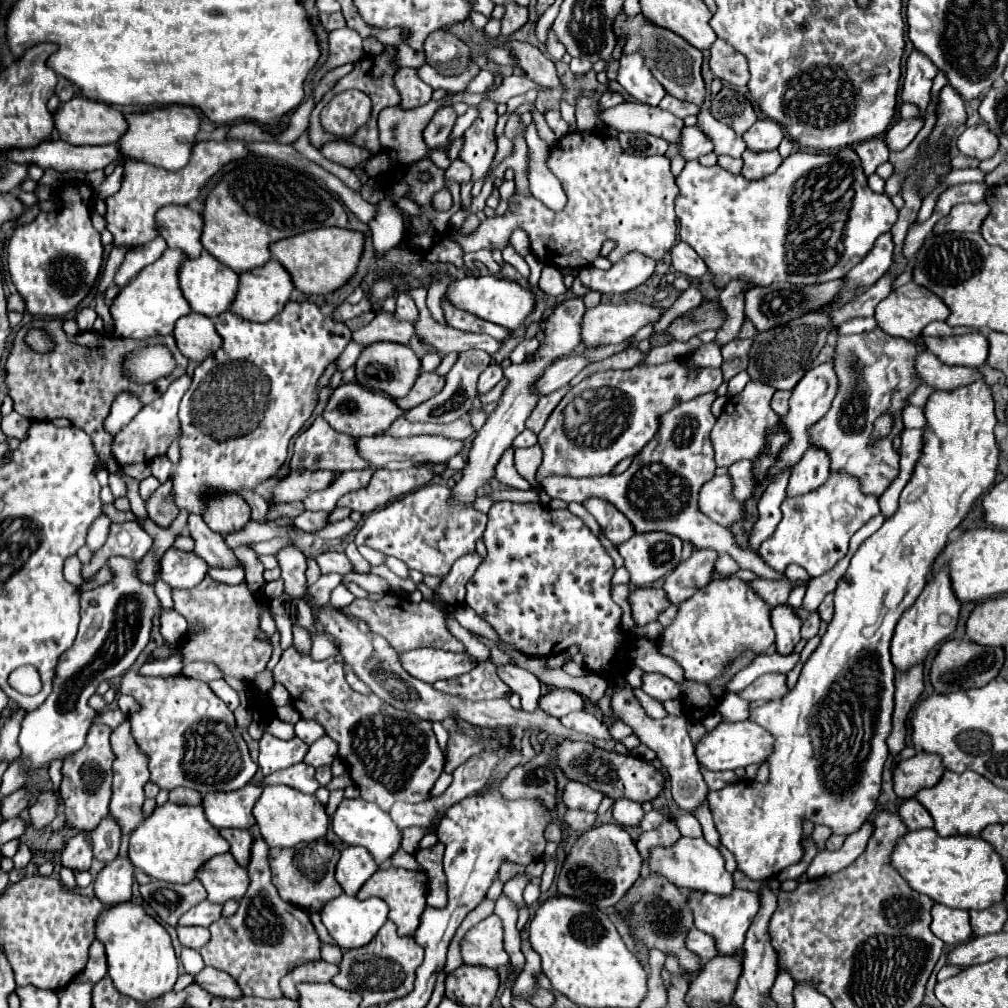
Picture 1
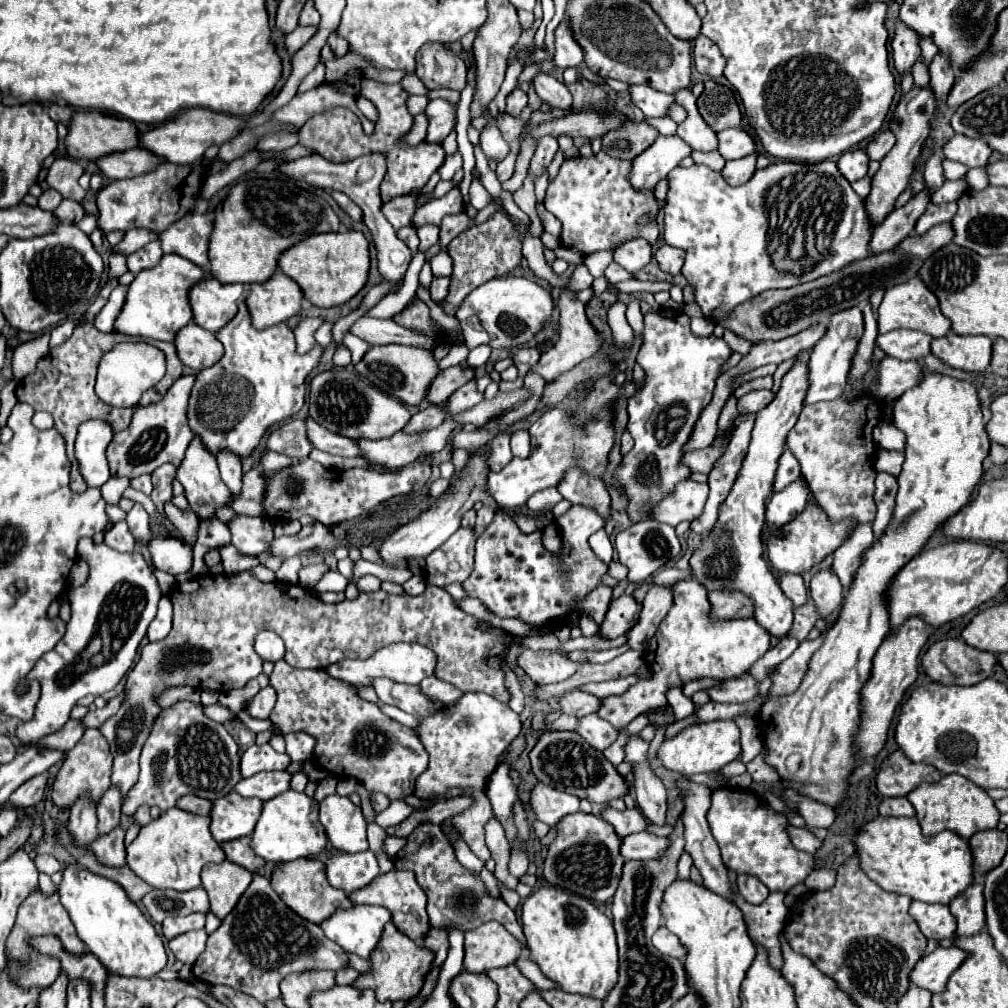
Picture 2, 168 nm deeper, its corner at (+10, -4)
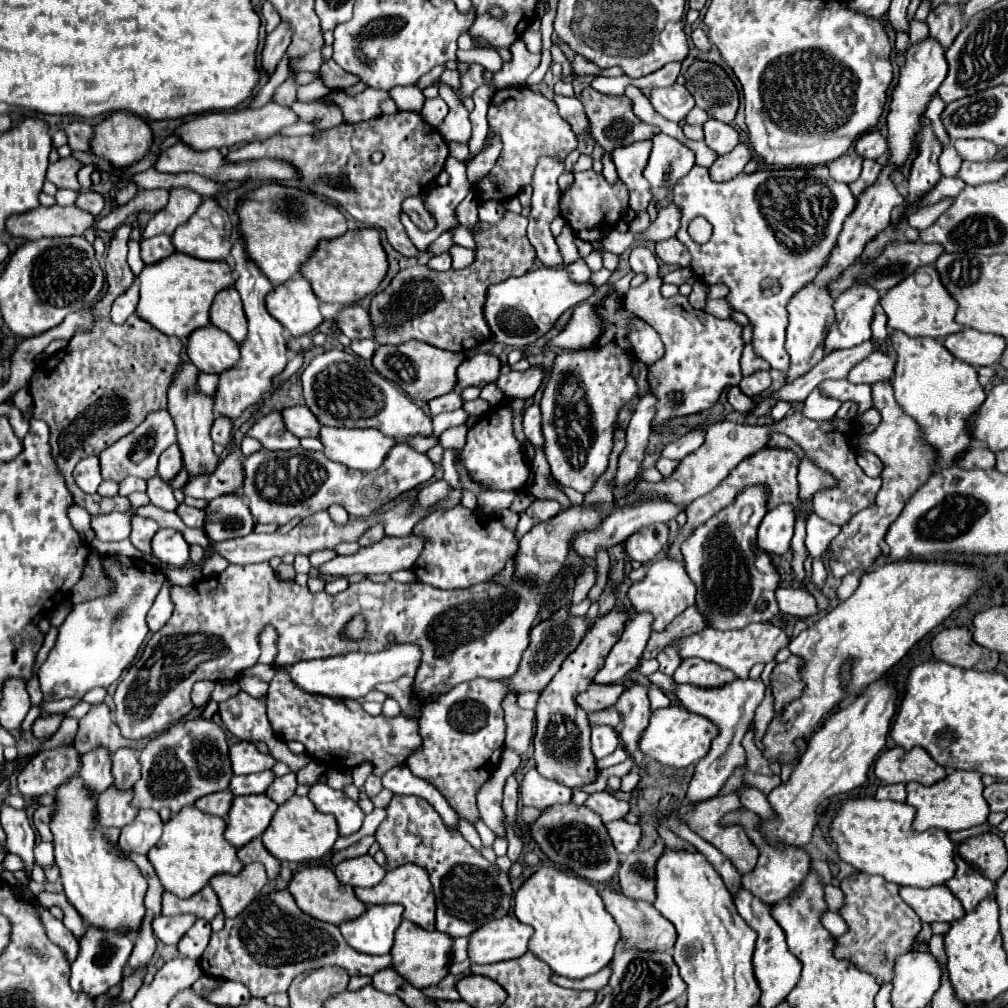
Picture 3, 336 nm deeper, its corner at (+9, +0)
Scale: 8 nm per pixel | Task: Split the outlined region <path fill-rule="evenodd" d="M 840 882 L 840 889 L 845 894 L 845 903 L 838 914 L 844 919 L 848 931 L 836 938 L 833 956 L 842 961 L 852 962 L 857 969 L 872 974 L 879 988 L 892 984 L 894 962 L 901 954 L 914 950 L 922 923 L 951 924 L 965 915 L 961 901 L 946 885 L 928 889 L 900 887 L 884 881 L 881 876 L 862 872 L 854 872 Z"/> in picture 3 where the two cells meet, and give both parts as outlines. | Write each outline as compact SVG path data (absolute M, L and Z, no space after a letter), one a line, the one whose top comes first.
M854 872L840 882L845 903L838 914L844 919L848 931L836 938L833 956L872 974L879 988L892 984L894 962L901 954L912 952L918 942L917 935L922 925L920 917L903 901L899 894L900 886L884 881L881 876Z
M946 885L919 889L900 887L903 901L917 913L922 923L943 922L951 924L965 915L961 901L951 893Z

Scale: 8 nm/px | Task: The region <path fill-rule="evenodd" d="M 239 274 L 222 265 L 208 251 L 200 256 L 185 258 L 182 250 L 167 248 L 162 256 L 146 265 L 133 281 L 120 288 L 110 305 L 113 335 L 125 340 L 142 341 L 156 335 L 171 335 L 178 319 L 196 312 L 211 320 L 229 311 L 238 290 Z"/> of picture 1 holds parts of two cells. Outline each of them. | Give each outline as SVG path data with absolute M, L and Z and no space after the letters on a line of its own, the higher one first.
M167 248L162 256L146 265L133 281L120 288L120 293L110 305L113 335L125 340L142 341L156 335L171 335L178 319L191 313L188 301L184 299L179 287L178 268L185 261L182 250Z
M203 250L200 256L194 259L185 258L185 261L178 268L178 281L184 299L190 305L191 312L215 320L218 314L229 311L231 301L234 300L238 290L239 274L230 267L222 265L208 251Z

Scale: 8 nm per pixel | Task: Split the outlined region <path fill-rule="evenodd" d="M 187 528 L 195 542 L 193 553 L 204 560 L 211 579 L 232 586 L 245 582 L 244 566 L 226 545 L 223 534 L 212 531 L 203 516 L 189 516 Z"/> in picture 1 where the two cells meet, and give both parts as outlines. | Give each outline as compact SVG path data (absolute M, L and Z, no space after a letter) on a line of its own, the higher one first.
M189 516L187 520L189 535L194 539L196 556L203 559L207 568L232 570L232 568L244 568L234 551L226 545L223 534L212 531L203 516Z
M209 568L207 575L214 581L218 581L218 583L224 583L225 585L234 586L245 582L244 568L232 568L232 570Z

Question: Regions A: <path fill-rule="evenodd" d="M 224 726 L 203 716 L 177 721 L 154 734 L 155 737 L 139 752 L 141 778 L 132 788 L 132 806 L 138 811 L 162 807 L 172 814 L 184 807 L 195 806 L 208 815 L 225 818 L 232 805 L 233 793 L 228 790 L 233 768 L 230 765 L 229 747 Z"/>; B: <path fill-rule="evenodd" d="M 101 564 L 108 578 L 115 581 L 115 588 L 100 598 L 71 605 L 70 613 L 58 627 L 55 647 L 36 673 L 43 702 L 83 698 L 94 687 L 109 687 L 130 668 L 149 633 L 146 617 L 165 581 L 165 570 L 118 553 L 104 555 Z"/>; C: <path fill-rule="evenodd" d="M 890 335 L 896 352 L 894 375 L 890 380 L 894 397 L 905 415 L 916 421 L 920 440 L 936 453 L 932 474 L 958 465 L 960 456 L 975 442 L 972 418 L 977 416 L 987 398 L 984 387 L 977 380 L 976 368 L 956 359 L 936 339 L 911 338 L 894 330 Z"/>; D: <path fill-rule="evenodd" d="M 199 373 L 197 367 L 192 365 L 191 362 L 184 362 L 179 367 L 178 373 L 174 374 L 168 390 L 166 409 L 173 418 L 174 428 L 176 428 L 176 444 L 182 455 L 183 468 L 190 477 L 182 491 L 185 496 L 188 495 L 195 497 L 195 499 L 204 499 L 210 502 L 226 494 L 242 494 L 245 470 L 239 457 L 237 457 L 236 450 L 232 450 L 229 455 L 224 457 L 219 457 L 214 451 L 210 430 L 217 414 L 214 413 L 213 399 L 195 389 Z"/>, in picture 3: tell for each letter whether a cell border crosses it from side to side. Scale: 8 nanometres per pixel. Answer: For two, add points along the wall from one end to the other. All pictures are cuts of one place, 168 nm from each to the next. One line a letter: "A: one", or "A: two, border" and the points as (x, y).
A: two, border (227, 790), (205, 794), (194, 805)
B: one
C: one
D: two, border (223, 457), (212, 472), (201, 473), (190, 478)

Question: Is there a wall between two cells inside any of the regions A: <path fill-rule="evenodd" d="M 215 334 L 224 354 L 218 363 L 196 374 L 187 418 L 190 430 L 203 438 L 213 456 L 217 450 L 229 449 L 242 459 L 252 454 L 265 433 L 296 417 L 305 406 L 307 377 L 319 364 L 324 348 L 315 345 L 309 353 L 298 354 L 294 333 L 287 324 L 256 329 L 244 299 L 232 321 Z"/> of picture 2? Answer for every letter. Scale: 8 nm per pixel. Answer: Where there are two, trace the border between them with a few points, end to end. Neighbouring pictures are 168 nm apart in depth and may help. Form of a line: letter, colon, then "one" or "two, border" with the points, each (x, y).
A: one

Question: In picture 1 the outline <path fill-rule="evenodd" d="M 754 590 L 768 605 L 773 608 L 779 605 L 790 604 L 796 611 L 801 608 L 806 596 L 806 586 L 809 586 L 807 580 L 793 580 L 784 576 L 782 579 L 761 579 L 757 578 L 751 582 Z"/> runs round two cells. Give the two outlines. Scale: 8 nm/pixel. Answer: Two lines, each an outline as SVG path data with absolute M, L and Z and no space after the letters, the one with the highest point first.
M784 576L782 579L761 579L757 578L751 582L754 590L757 590L758 594L768 605L773 608L779 605L787 604L788 598L795 587L809 586L809 579L807 580L793 580Z
M799 586L792 589L787 604L790 604L791 607L796 611L801 608L802 603L804 603L804 597L806 593L806 586Z

